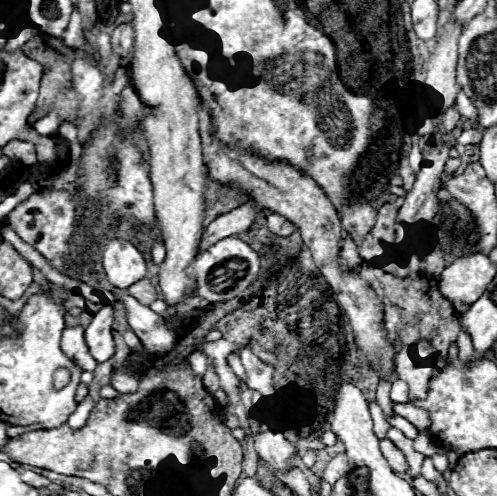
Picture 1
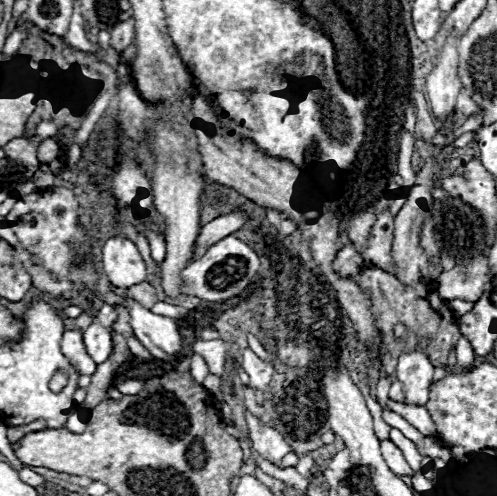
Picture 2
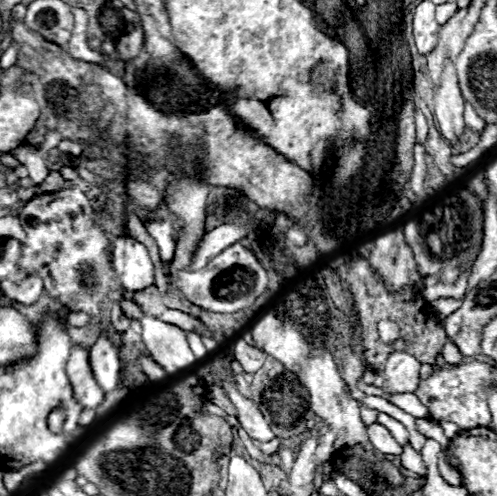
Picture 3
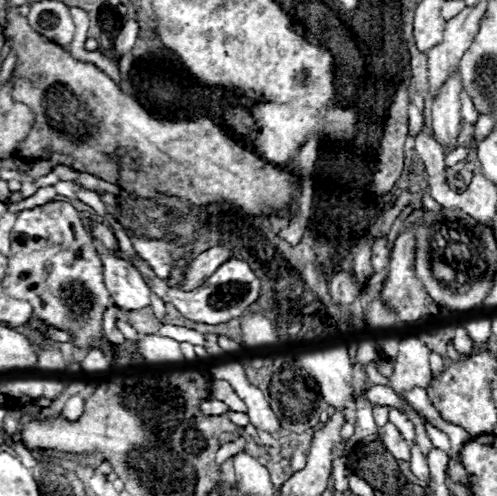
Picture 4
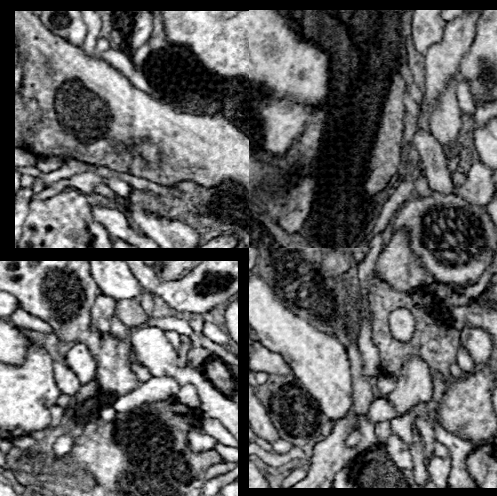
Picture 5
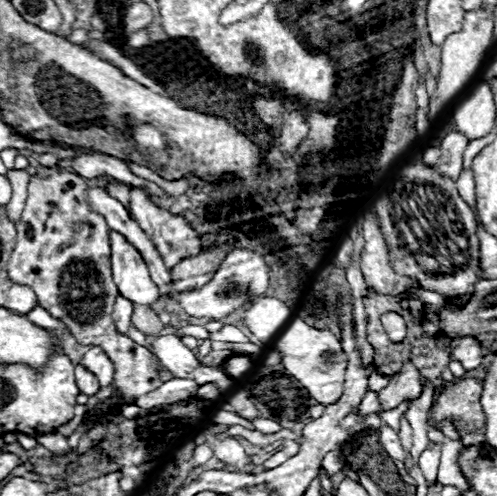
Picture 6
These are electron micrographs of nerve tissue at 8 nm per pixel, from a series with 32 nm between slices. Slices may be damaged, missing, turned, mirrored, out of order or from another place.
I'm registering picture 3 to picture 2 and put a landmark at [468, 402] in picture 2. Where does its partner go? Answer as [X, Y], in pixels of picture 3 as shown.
[457, 388]

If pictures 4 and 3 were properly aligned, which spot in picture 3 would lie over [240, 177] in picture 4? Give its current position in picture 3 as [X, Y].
[250, 163]

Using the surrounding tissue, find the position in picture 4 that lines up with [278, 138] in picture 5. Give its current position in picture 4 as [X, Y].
[279, 142]

